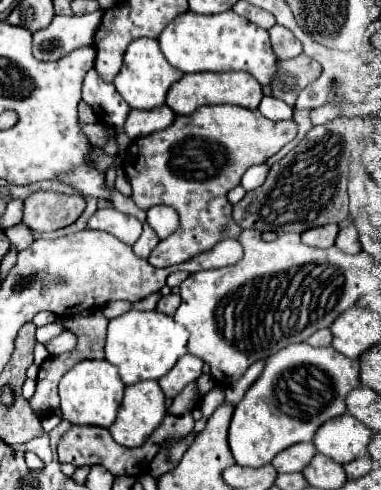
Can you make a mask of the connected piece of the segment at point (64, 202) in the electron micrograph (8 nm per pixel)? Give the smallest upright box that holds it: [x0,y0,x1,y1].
[24,190,84,232]

